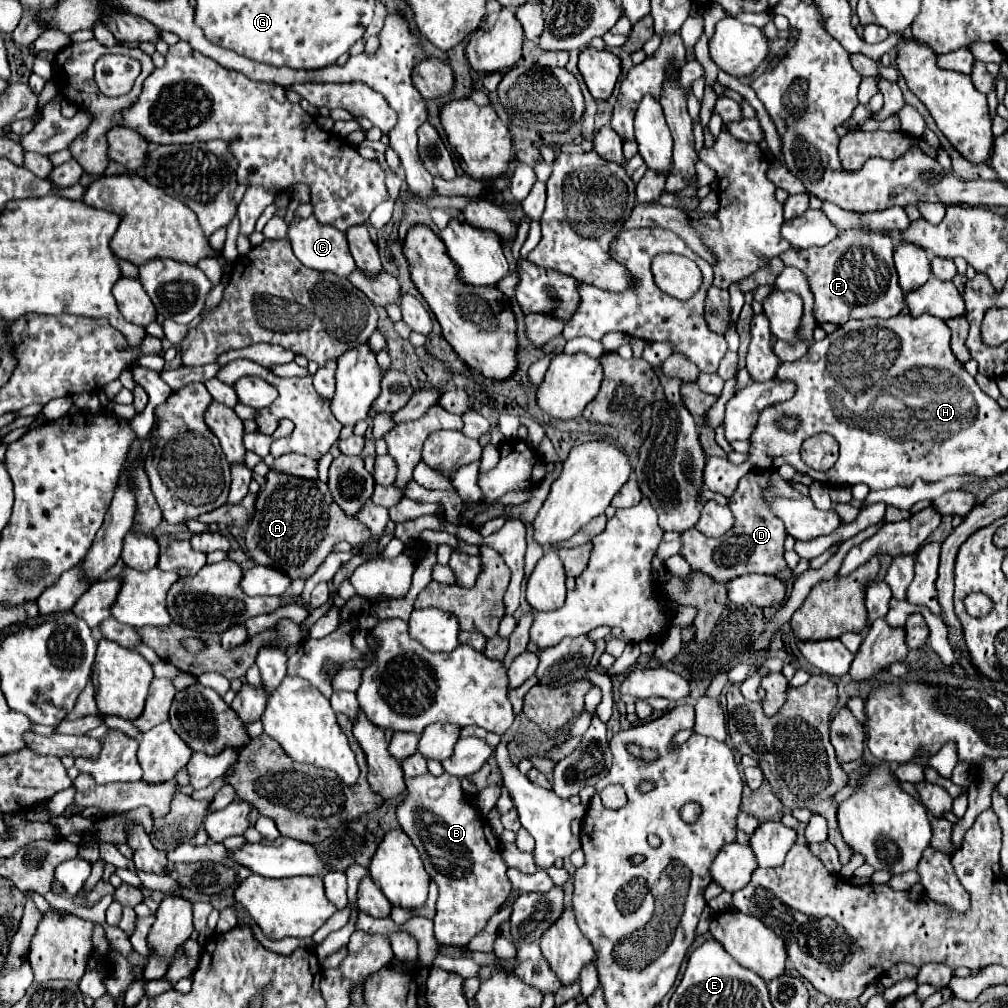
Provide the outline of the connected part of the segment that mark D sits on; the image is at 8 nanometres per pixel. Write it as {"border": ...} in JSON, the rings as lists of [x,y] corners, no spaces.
{"border":[[[751,471],[741,477],[735,493],[729,499],[729,509],[735,517],[735,525],[731,531],[727,531],[727,535],[719,539],[707,539],[705,535],[695,533],[695,529],[689,529],[681,535],[681,555],[687,559],[691,569],[703,571],[719,583],[729,583],[731,579],[747,573],[779,575],[787,569],[787,563],[783,559],[783,543],[787,537],[783,521],[775,519],[775,515],[767,511],[767,503],[763,503],[763,487],[767,487],[767,475],[771,475],[771,471]]]}

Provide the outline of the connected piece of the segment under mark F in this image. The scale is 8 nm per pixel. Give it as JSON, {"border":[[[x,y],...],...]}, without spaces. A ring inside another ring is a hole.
{"border":[[[843,231],[825,247],[811,247],[805,251],[789,249],[781,255],[781,259],[785,265],[797,267],[807,275],[811,291],[815,295],[815,319],[819,323],[829,321],[843,325],[849,319],[889,319],[893,315],[899,315],[905,305],[905,295],[897,283],[893,251],[895,245],[885,235]]]}

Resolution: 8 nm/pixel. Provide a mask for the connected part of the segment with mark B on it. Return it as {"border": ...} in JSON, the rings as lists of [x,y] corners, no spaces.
{"border":[[[449,773],[441,777],[421,775],[405,779],[407,791],[397,807],[397,819],[403,831],[417,847],[425,871],[439,887],[435,939],[441,945],[465,947],[479,935],[487,921],[499,911],[511,891],[507,865],[501,859],[501,845],[497,839],[485,835],[485,821],[473,803],[463,801],[461,781]]]}

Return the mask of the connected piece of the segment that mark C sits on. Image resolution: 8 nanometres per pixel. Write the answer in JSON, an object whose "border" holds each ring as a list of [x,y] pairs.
{"border":[[[295,217],[293,223],[289,225],[287,239],[295,247],[293,253],[299,257],[299,261],[305,267],[311,267],[317,271],[331,271],[339,277],[349,277],[351,271],[355,271],[355,261],[351,259],[351,251],[347,247],[345,233],[341,233],[339,229],[329,227],[329,225],[321,225],[315,217],[309,217],[309,219],[297,219]]]}

